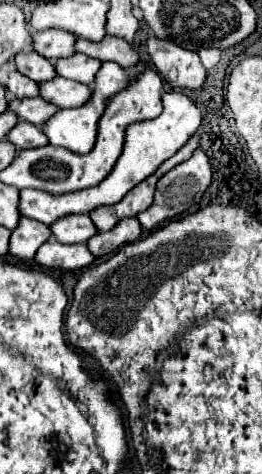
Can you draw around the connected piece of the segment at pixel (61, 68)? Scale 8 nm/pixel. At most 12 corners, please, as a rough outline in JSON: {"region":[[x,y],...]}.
{"region":[[79,52],[59,58],[55,70],[59,76],[93,84],[99,60]]}

